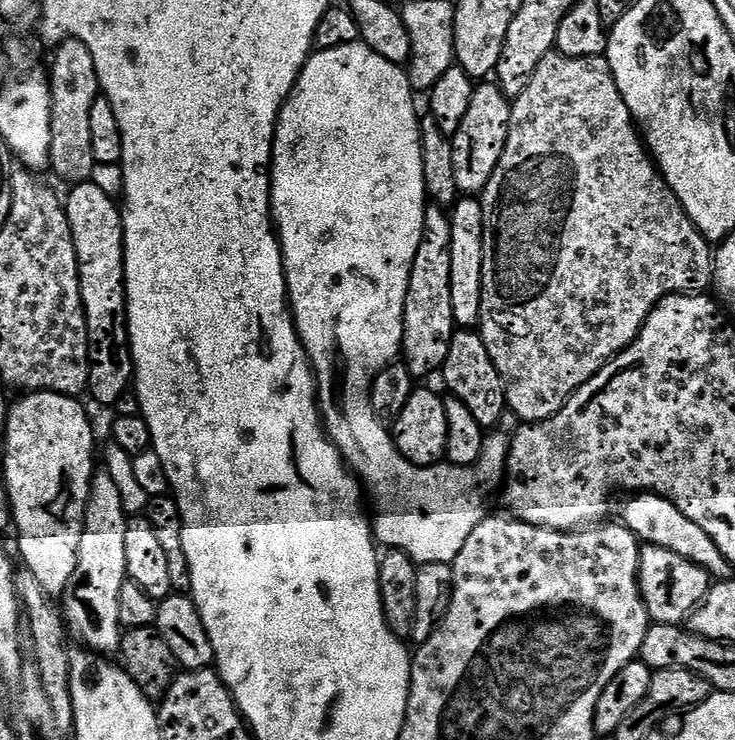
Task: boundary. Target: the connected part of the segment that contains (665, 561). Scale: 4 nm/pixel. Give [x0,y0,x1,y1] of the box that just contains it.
[640,544,713,625]

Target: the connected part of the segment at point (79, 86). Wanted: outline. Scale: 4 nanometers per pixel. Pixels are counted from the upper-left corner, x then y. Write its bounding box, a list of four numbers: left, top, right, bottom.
[48,38,102,186]

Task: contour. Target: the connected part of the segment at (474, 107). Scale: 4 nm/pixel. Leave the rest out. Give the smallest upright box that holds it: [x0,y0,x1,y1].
[450,82,512,194]

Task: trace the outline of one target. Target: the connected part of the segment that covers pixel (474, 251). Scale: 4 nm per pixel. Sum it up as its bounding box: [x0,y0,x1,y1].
[450,198,484,330]

